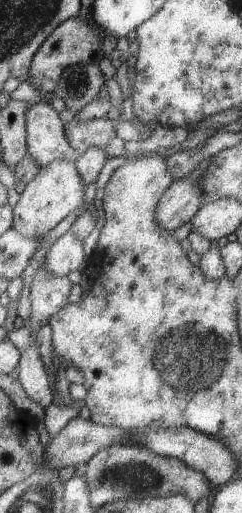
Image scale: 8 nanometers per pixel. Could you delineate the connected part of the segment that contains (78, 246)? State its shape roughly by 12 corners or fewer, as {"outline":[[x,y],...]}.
{"outline":[[68,231],[45,261],[50,274],[66,278],[84,268],[84,243]]}

